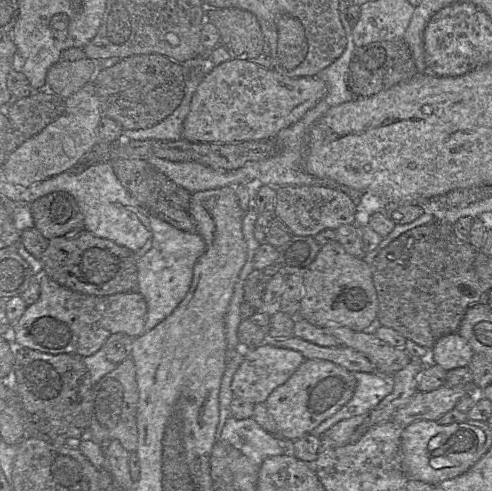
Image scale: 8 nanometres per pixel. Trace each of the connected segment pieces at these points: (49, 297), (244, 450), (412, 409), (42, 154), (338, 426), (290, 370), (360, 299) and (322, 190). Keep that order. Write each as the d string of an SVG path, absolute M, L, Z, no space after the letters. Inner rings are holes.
M41 273L39 278L39 299L27 306L20 320L12 325L18 347L49 354L68 353L86 357L100 350L115 333L136 338L145 332L147 304L139 292L91 296L61 286L46 273Z
M228 417L219 439L232 445L257 466L269 456L282 455L288 451L288 444L265 431L252 418Z
M443 385L430 392L418 391L406 404L395 411L391 420L403 428L421 420L437 421L454 409L461 398L474 392L473 385L455 387Z
M93 83L85 84L65 102L64 112L55 121L8 154L1 167L7 181L27 186L64 173L98 142L97 127L102 114Z
M368 414L341 420L320 436L322 448L336 448L352 444L359 440L368 428Z
M269 341L250 349L243 349L242 361L231 382L234 397L253 404L264 404L271 392L285 383L304 360L305 358L300 352L275 347Z
M337 241L323 245L303 275L303 295L298 318L320 328L348 327L364 331L375 319L379 301L372 280L371 265L347 253Z
M289 185L276 189L275 217L279 218L294 236L315 236L322 230L337 230L342 225L355 222L355 202L339 189L323 185Z

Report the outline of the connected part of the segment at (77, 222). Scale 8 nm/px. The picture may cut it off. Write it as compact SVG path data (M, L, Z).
M57 191L30 204L34 227L48 240L85 229L83 213L68 192Z

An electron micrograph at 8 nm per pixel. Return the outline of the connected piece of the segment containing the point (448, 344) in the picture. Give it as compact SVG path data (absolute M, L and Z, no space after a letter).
M457 332L440 338L430 350L430 362L440 365L445 371L468 367L474 351Z

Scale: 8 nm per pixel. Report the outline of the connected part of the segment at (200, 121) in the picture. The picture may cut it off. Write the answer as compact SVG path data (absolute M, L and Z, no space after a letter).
M232 58L214 67L208 65L192 97L181 139L192 143L229 144L275 138L282 129L300 120L326 94L326 84L317 77L286 77L244 58Z

